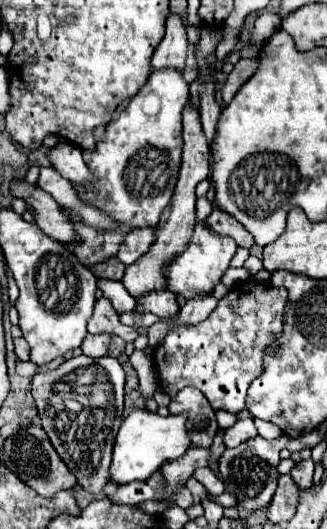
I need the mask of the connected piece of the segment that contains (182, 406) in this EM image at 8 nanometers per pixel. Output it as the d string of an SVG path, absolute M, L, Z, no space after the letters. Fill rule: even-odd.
M183 388L169 404L171 414L187 414L187 434L191 446L209 448L219 426L215 420L215 410L209 406L207 398L195 388Z

